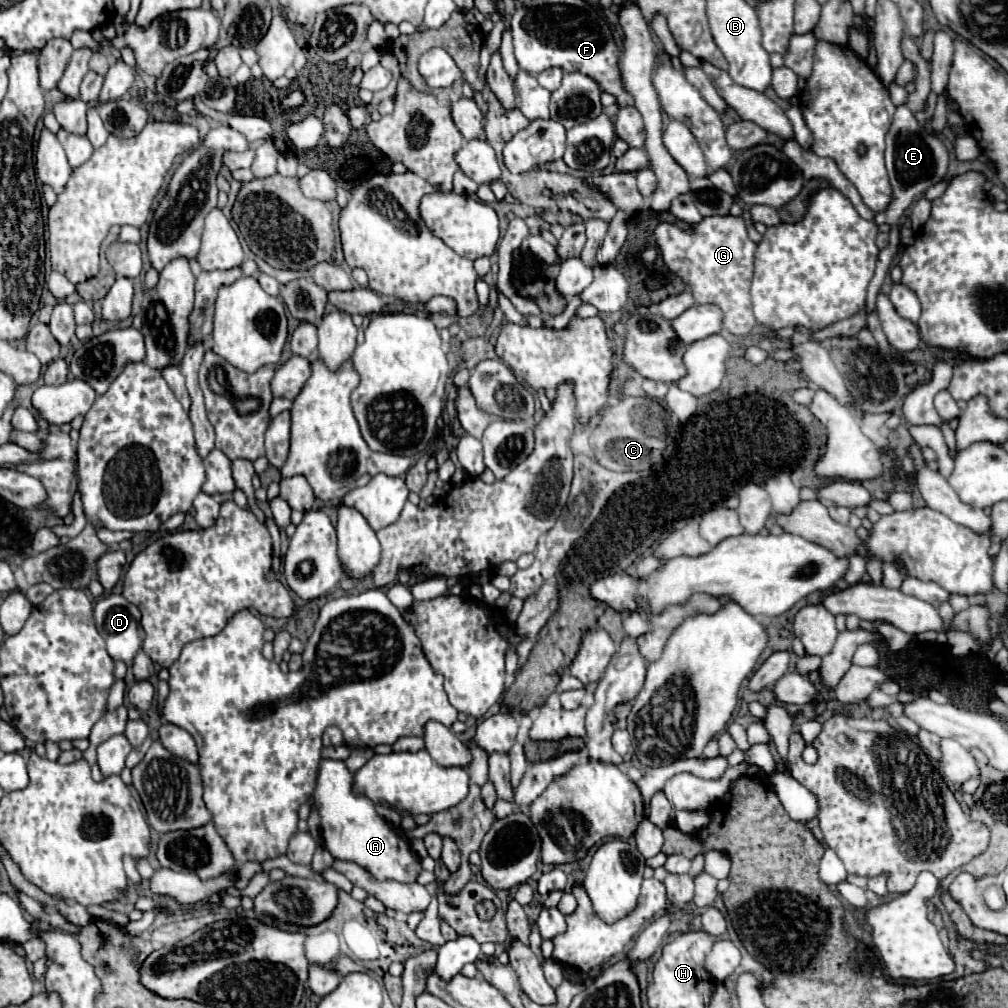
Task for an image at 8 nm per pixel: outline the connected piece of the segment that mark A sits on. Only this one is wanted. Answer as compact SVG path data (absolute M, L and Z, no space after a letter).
M320 761L314 787L314 805L322 819L320 825L324 847L332 853L332 857L358 863L378 881L414 883L418 879L422 865L420 859L410 851L410 843L394 829L390 829L390 825L382 817L378 817L374 803L368 797L352 793L352 775L342 761Z

